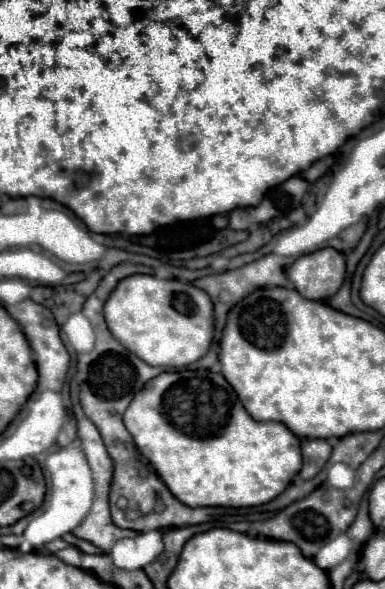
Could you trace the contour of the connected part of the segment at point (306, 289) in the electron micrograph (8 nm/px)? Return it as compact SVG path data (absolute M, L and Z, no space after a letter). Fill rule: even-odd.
M322 248L300 256L290 268L288 278L308 300L328 300L344 282L344 254L334 248Z

